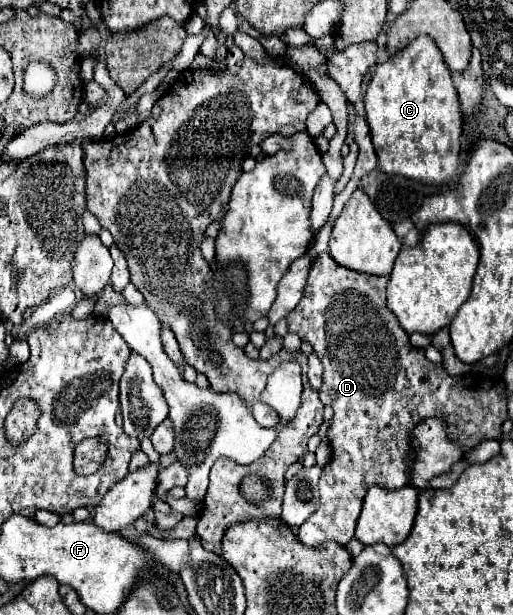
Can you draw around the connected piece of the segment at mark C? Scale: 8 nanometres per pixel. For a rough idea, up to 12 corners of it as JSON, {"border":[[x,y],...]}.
{"border":[[420,35],[376,65],[364,107],[382,171],[456,175],[464,117]]}

